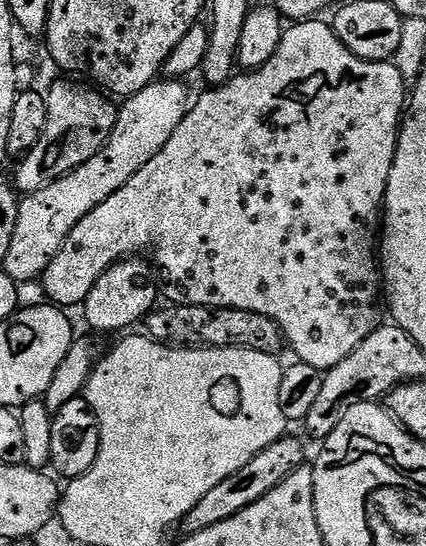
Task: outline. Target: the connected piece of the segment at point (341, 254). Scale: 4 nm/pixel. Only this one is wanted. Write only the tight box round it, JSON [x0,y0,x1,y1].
[39,18,407,373]

